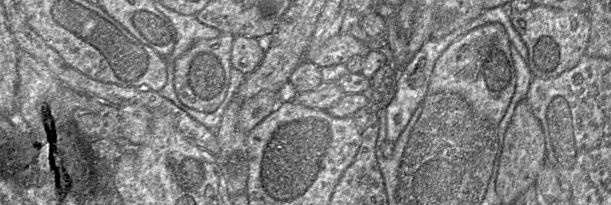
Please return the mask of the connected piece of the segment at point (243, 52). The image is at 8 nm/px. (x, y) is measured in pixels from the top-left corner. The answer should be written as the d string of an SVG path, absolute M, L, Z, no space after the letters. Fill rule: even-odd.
M235 36L231 50L231 64L245 75L252 73L262 62L266 43L262 39Z

